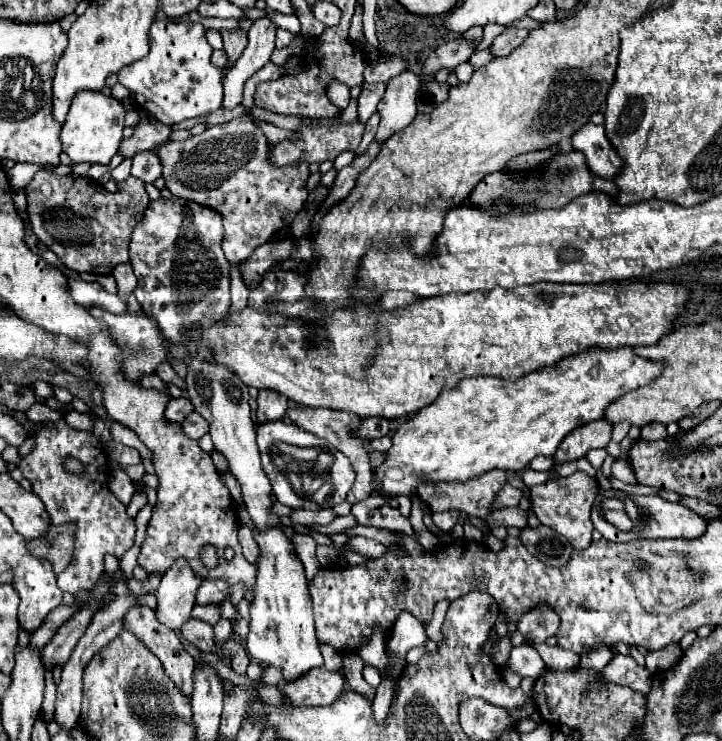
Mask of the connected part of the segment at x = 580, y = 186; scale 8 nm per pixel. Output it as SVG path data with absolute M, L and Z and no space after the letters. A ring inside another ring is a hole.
M562 151L560 155L556 155L552 159L552 163L548 163L548 167L536 175L530 175L530 179L522 179L522 175L508 175L508 173L490 173L486 175L472 191L470 201L506 215L506 213L528 213L528 211L538 211L538 209L556 209L556 207L564 207L566 203L570 203L574 197L588 193L592 189L592 175L588 165L584 163L584 155L578 151ZM508 203L516 203L516 205L526 205L526 209L510 209Z

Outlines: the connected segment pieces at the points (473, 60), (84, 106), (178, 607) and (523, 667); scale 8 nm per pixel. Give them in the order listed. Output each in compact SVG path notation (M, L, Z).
M484 49L484 51L476 51L468 61L470 61L470 65L472 65L474 69L480 69L480 67L484 67L486 63L492 61L492 55L490 55L488 49Z
M78 91L74 95L66 123L62 125L60 141L62 151L72 159L72 163L102 163L106 165L118 151L122 141L126 109L114 97L106 97L100 91Z
M176 559L174 567L164 573L162 583L156 591L158 619L168 629L180 629L196 605L196 591L202 585L202 577L196 575L186 559Z
M524 641L518 647L512 647L512 653L510 653L510 659L508 659L506 667L520 673L522 677L532 677L532 679L540 677L546 669L542 657L534 649L534 645L528 643L528 641Z

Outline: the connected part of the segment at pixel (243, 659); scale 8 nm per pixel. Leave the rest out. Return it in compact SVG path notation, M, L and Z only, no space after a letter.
M232 639L224 641L222 653L232 653L232 657L230 657L230 667L232 667L236 673L240 673L240 675L246 673L246 667L248 667L250 659L246 657L248 653L246 653L246 649L244 649L240 643L236 643L236 641L232 641Z

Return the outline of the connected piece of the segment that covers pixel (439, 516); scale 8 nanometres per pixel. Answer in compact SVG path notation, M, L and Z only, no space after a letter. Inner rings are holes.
M458 511L434 513L434 515L432 515L432 521L434 521L434 525L438 527L438 531L442 531L442 533L450 533L452 527L456 525L456 521L458 521Z

